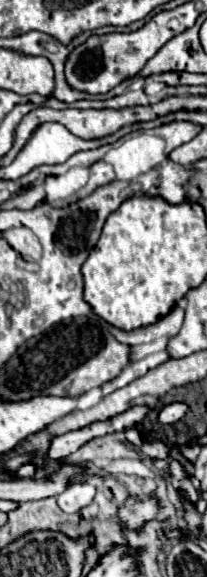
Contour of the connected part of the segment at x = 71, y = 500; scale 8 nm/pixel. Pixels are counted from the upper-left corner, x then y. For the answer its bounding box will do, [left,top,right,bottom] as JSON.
[58,483,96,513]

